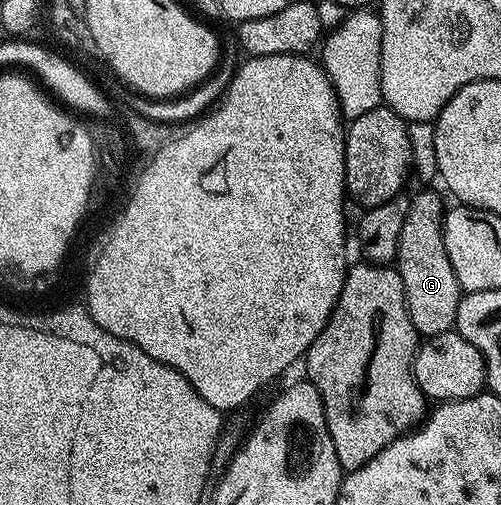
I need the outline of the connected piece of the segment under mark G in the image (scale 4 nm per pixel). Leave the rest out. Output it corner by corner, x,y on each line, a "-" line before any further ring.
421,193
417,198
414,196
409,203
407,219
403,219
403,235
399,235
399,251
395,268
403,279
409,318
422,338
448,333
456,326
459,303
463,296
459,279
455,279
455,271
451,267
451,259
447,259
447,251
443,247
443,223
446,208
446,202
441,202
441,197
437,193

